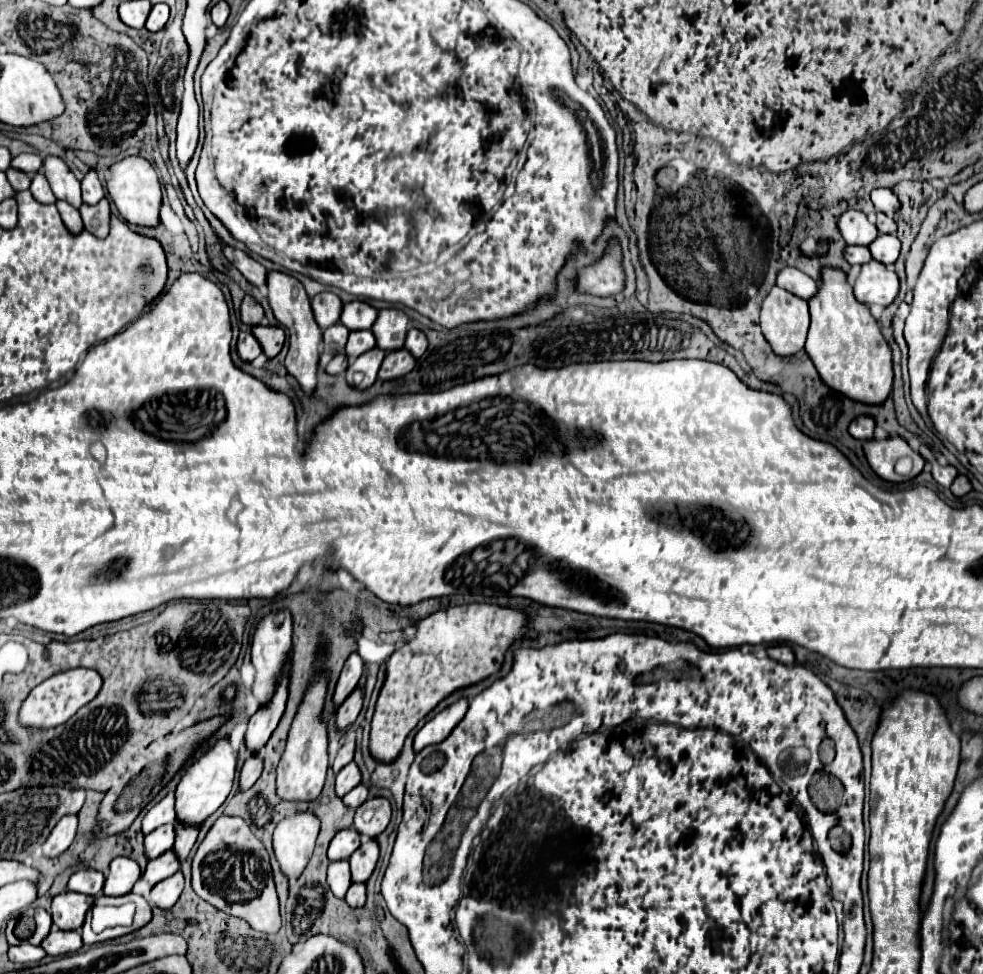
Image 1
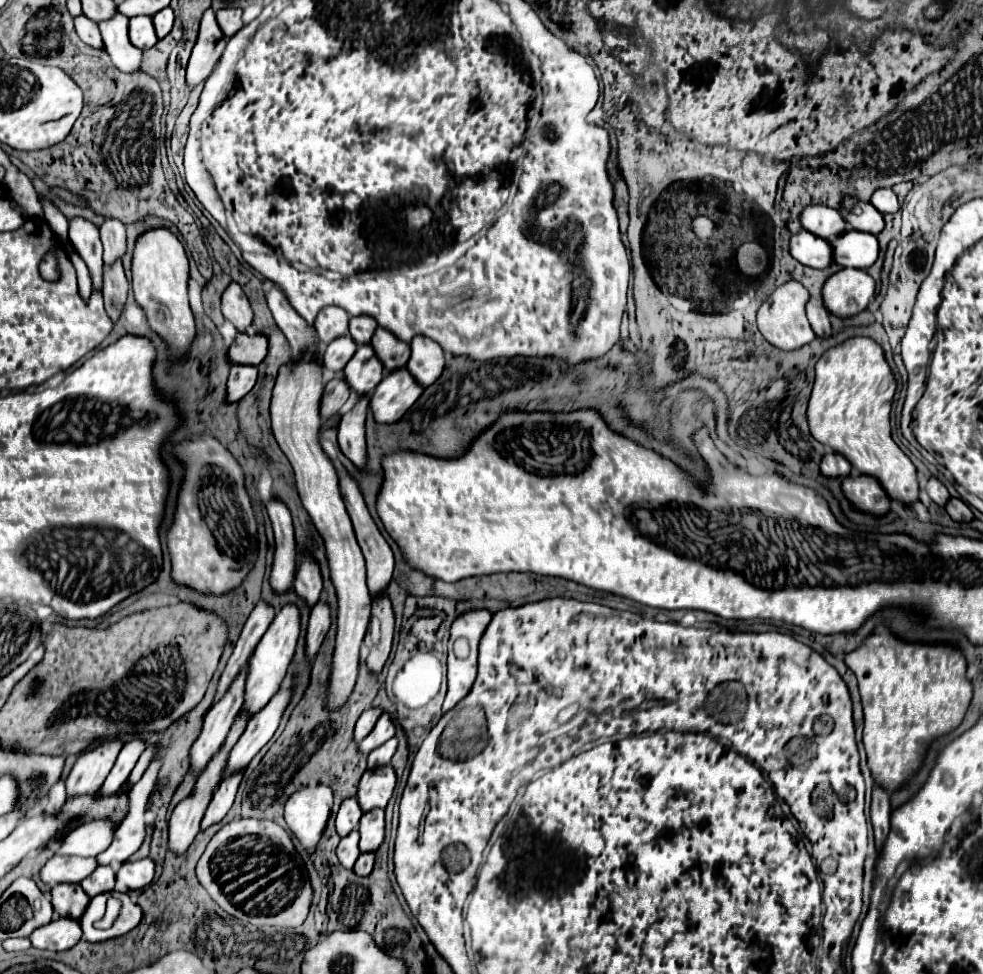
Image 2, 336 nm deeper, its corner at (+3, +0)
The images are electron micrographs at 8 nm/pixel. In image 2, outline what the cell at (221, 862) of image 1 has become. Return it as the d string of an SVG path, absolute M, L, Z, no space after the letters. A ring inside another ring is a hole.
M238 819L226 823L208 843L204 855L196 867L198 881L210 893L210 897L232 917L248 921L256 927L278 927L278 929L294 929L304 923L308 917L314 889L304 867L302 857L298 855L290 833L274 821L268 819Z

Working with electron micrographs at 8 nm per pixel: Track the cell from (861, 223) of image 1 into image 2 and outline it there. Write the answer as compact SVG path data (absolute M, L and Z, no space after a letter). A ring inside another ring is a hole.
M808 205L800 213L802 229L830 241L830 237L838 237L838 233L846 231L846 223L840 211L824 207L824 205Z

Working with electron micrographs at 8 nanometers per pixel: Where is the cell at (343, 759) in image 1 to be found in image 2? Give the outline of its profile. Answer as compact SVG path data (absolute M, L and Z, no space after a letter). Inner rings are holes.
M370 707L370 709L366 709L366 711L360 715L358 723L356 723L354 739L356 739L356 741L362 741L362 739L374 729L374 725L376 725L376 721L378 721L380 715L382 715L382 709L380 709L380 707Z

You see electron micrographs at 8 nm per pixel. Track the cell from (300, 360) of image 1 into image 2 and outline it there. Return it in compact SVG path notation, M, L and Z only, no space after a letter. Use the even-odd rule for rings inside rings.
M286 365L282 369L282 377L278 377L272 397L272 431L274 437L284 451L284 455L290 459L294 473L296 473L296 485L302 499L304 509L310 513L318 533L324 539L328 563L332 581L336 585L338 593L338 635L336 635L336 651L334 651L334 667L330 675L330 689L328 689L328 703L326 707L330 711L340 709L342 703L346 703L348 695L354 689L356 675L358 675L358 657L360 657L360 645L366 635L368 619L370 619L370 593L366 587L366 567L364 557L360 551L360 545L354 537L354 529L350 523L350 517L346 513L340 489L338 489L338 475L324 453L320 445L320 397L324 389L324 371L322 365Z

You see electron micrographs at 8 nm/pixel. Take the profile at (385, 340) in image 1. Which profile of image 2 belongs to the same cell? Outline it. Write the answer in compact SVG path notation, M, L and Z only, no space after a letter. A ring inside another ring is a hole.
M376 329L370 345L372 345L376 357L380 359L380 363L384 365L386 373L390 373L394 369L402 369L408 363L408 357L410 357L408 343L398 341L394 335L386 333L386 329Z

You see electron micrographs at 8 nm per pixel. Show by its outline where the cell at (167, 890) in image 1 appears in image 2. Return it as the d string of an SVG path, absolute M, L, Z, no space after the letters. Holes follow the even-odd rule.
M242 711L242 713L236 715L236 719L234 719L234 723L232 723L232 727L230 727L230 731L228 731L228 735L226 735L226 741L224 741L222 749L208 761L204 773L198 777L196 787L194 787L194 793L190 793L190 797L186 797L186 799L184 799L180 805L176 805L176 809L172 811L172 819L170 819L170 843L168 843L168 847L170 847L174 853L184 853L184 849L190 847L190 843L192 843L194 837L198 835L198 831L200 831L200 821L202 821L202 817L204 817L204 811L206 811L206 807L210 805L212 795L214 795L214 789L218 787L218 783L220 783L220 779L222 779L222 773L224 773L224 769L226 769L230 749L236 745L236 741L238 741L240 735L244 733L244 729L246 729L246 725L248 725L248 719L250 719L250 717L248 717L248 711Z

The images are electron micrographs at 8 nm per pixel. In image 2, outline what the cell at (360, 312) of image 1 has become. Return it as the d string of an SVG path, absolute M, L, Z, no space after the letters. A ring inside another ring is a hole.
M352 317L350 319L350 335L358 345L370 343L376 327L378 325L374 325L374 321L370 321L370 317Z

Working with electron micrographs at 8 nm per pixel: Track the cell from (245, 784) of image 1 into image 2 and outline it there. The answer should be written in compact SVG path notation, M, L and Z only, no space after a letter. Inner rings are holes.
M318 601L312 609L310 623L308 623L308 635L306 635L306 653L308 657L316 655L320 645L324 643L324 637L332 625L332 615L330 615L330 605L324 601Z

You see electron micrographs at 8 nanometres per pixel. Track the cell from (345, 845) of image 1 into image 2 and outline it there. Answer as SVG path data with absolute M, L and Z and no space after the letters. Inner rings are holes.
M348 797L342 801L340 809L338 809L338 817L336 817L336 829L340 837L346 837L346 833L350 833L358 821L362 817L362 809L358 805L356 797Z

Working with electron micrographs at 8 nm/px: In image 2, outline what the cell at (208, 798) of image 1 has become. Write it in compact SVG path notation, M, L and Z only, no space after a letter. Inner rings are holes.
M288 603L276 613L268 631L256 645L252 659L250 659L250 681L246 683L246 697L244 697L244 709L250 709L250 715L262 709L262 705L266 705L266 701L270 701L270 697L278 691L278 685L282 683L288 671L288 665L294 657L294 651L296 651L296 643L300 637L300 623L302 623L300 609Z

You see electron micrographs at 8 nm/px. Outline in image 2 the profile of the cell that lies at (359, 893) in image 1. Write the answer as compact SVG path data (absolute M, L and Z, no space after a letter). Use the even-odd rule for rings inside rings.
M362 853L354 865L354 871L358 875L368 875L374 867L374 853Z

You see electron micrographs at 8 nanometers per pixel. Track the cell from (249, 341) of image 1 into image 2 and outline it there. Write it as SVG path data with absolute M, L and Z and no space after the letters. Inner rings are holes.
M232 365L228 385L226 385L226 403L238 403L256 383L256 367Z

